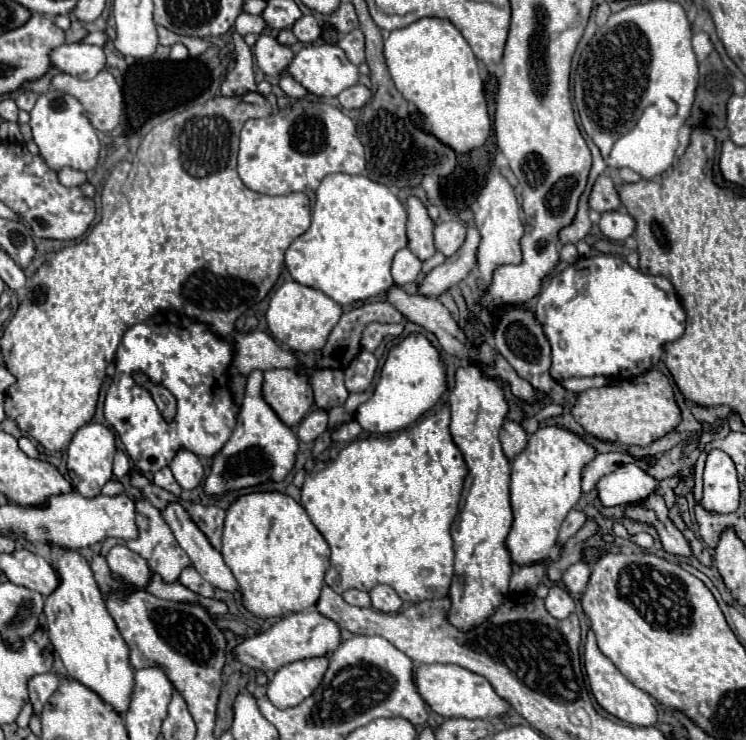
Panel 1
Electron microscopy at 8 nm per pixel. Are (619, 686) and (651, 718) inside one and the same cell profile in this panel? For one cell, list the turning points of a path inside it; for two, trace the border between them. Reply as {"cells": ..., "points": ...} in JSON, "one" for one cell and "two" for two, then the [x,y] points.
{"cells":"one","points":[[633,705]]}

